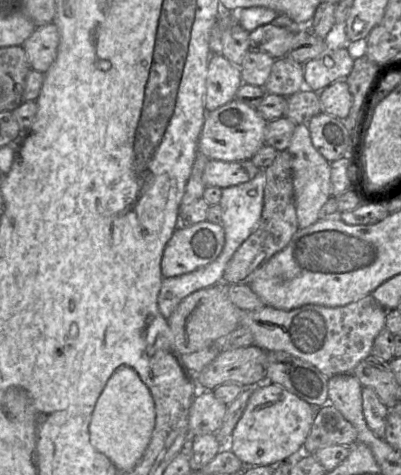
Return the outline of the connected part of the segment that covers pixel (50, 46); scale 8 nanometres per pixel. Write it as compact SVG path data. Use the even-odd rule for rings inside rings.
M51 22L36 27L21 46L26 52L31 69L45 74L56 58L58 45L58 28Z

